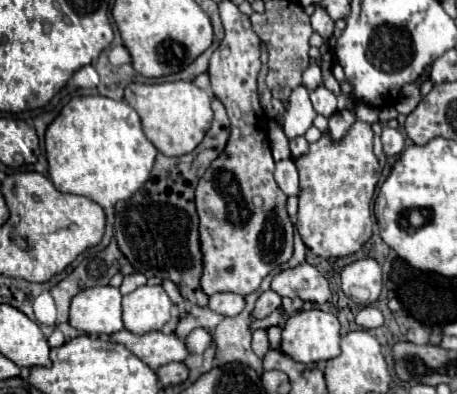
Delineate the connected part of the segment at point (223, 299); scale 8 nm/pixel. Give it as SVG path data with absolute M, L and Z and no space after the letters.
M231 292L216 293L209 297L208 307L221 316L237 316L245 308L245 298Z

